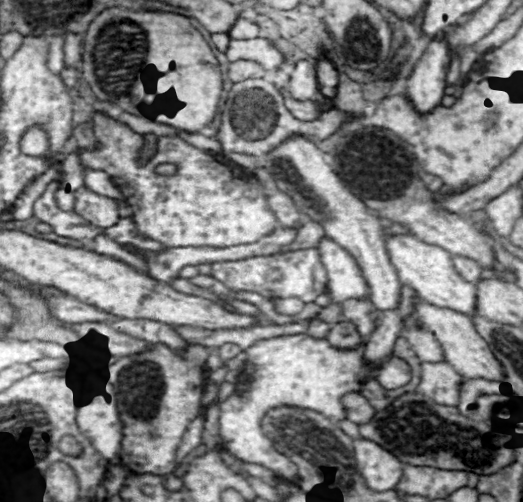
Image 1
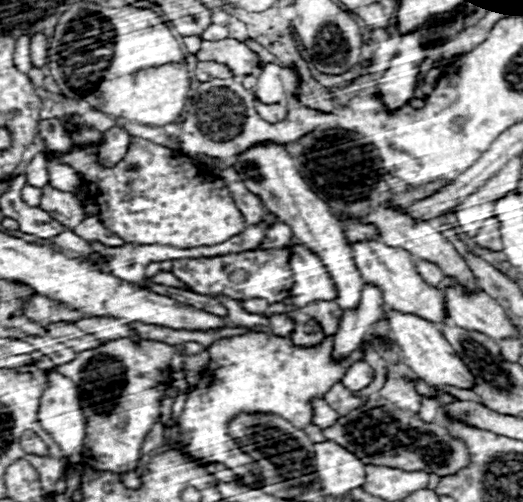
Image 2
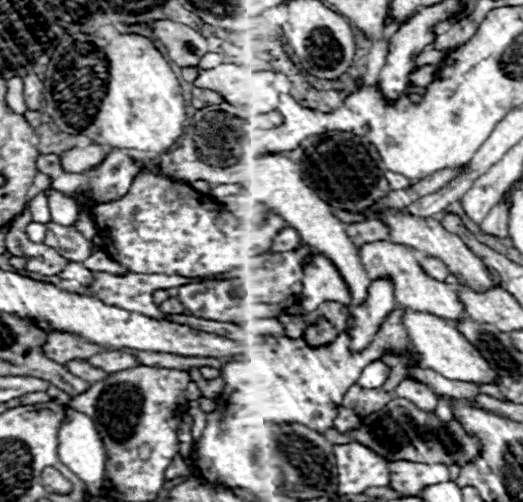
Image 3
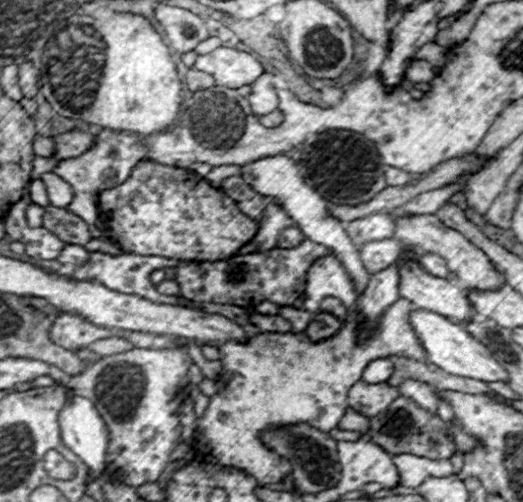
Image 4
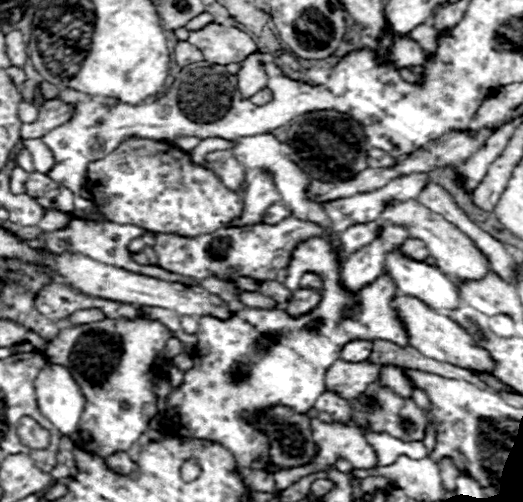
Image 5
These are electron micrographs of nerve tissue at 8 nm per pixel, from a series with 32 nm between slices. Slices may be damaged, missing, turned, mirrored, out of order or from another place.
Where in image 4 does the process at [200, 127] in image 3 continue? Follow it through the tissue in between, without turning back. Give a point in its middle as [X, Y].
[518, 48]

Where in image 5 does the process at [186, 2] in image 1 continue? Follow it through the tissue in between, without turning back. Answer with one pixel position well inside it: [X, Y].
[179, 4]

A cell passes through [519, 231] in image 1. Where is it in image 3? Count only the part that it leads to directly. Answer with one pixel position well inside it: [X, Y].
[496, 223]

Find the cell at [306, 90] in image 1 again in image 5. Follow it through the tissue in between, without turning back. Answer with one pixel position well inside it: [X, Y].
[252, 78]

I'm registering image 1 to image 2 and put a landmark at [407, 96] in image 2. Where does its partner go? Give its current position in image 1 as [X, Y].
[439, 93]

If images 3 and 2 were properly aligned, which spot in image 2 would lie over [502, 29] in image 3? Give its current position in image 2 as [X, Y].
[510, 40]

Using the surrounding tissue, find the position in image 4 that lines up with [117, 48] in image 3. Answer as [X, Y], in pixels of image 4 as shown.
[114, 31]

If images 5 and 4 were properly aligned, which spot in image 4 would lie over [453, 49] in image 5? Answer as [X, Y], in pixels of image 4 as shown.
[464, 66]

